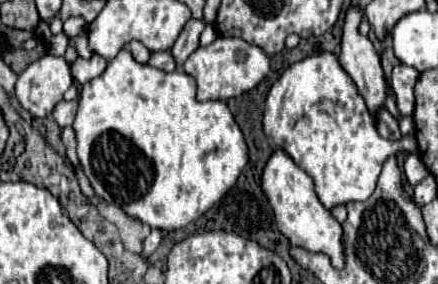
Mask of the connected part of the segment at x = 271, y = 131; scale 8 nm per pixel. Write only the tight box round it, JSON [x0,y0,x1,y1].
[262,50,398,210]

